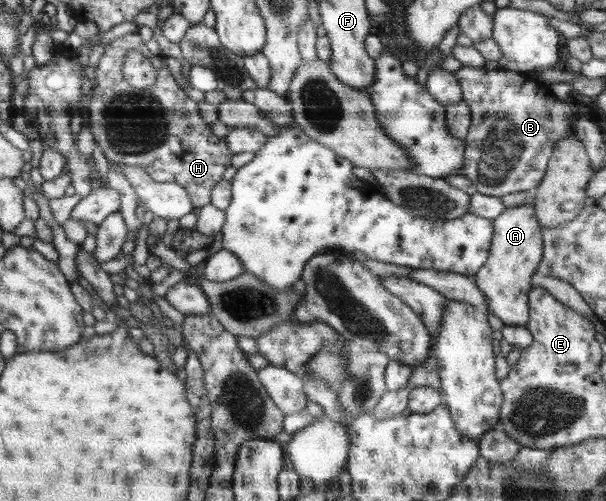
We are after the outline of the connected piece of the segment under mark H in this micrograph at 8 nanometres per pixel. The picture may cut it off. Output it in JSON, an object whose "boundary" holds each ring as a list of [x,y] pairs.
{"boundary":[[[137,32],[112,40],[105,50],[94,68],[88,112],[90,132],[106,159],[142,167],[156,182],[176,181],[185,189],[195,207],[210,204],[214,186],[231,166],[233,154],[225,137],[212,133],[210,125],[202,119],[197,103],[186,95],[178,82],[172,82],[171,74],[162,76],[164,82],[158,76],[158,80],[144,89],[136,89],[124,79],[122,64],[129,51],[144,54],[150,63],[157,66],[163,62],[163,57],[148,54],[148,48]]]}

